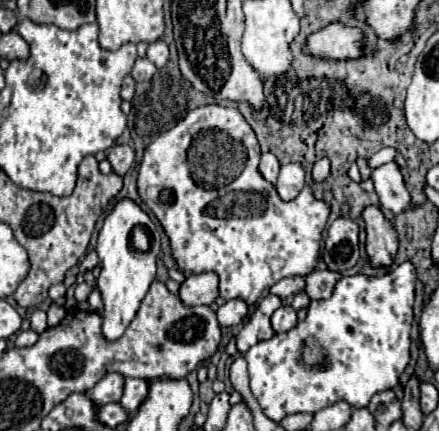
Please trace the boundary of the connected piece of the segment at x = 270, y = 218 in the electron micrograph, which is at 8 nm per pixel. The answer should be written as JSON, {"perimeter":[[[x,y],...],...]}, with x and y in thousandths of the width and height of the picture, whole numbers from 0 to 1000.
{"perimeter":[[[462,244],[431,258],[399,295],[367,309],[330,346],[312,411],[317,452],[367,513],[390,564],[390,592],[403,606],[408,624],[417,633],[494,633],[499,684],[508,694],[549,689],[567,708],[585,703],[585,694],[636,647],[667,638],[699,643],[722,619],[731,541],[749,503],[749,471],[718,462],[704,429],[695,429],[690,443],[658,471],[645,466],[631,452],[626,429],[595,411],[585,392],[590,355],[595,350],[581,304],[558,281],[544,253]]]}

